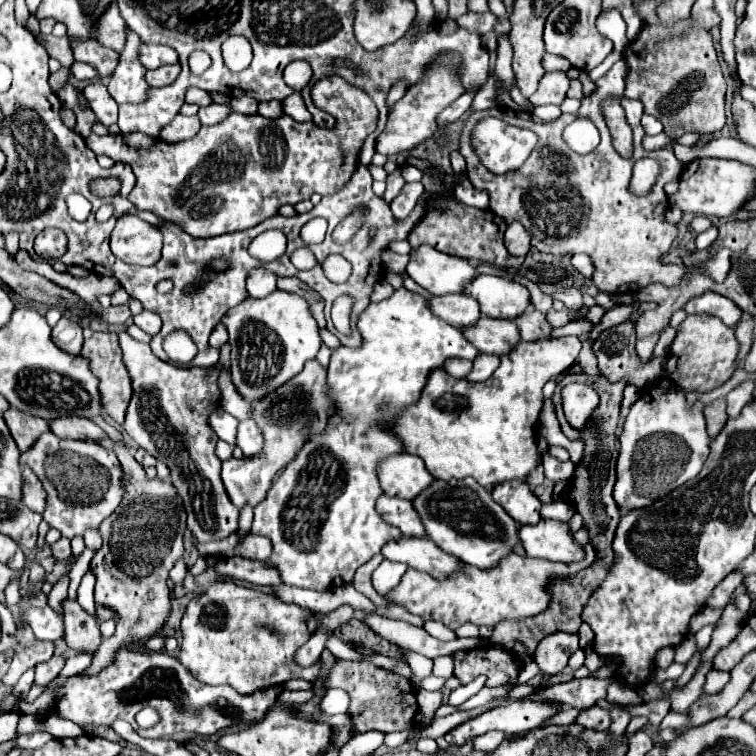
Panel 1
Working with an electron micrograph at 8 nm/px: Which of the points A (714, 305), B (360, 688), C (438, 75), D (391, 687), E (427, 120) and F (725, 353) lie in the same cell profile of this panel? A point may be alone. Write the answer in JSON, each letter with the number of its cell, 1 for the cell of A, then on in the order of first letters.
{"A":1,"B":2,"C":3,"D":2,"E":3,"F":4}

